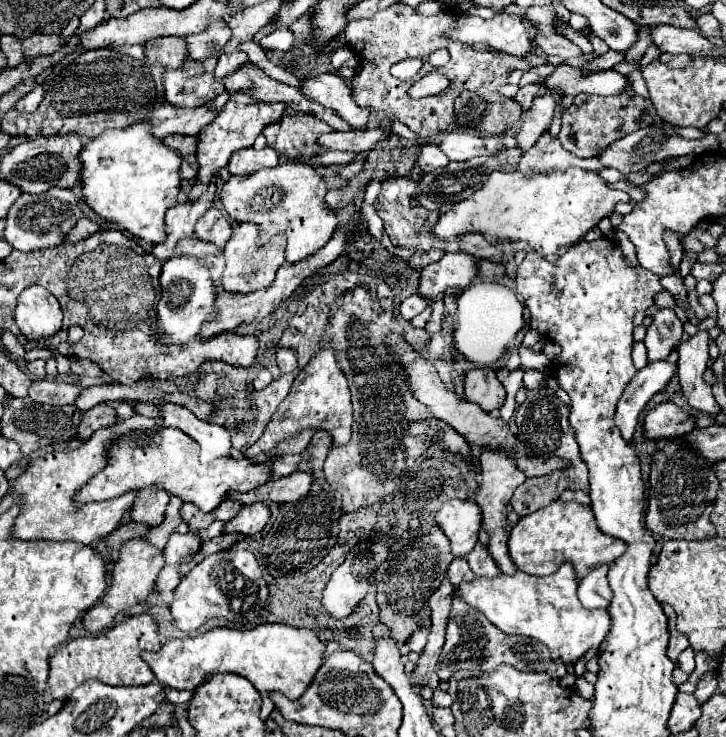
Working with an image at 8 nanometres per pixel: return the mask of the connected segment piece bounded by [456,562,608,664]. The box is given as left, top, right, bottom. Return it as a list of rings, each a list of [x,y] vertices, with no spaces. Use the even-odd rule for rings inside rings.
[[[564,562],[558,572],[544,578],[524,572],[516,572],[514,576],[500,574],[496,578],[474,578],[460,586],[456,598],[462,598],[484,612],[484,616],[504,634],[534,638],[546,644],[564,664],[576,664],[588,650],[598,650],[608,634],[608,612],[584,608],[576,596],[576,588],[578,578],[574,566]]]

